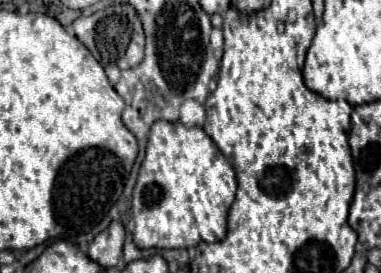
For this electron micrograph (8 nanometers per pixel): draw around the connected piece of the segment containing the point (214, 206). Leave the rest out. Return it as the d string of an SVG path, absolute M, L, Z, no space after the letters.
M158 120L158 122L152 124L148 146L146 146L146 158L142 162L142 168L140 168L140 174L138 174L138 182L136 182L134 194L132 194L132 218L136 222L134 244L138 248L190 248L190 246L196 246L198 242L218 242L218 240L222 240L226 236L226 218L228 218L228 210L230 210L230 206L234 202L234 194L236 194L234 168L232 168L230 160L218 150L218 146L212 142L212 138L200 126L184 126L182 122Z

